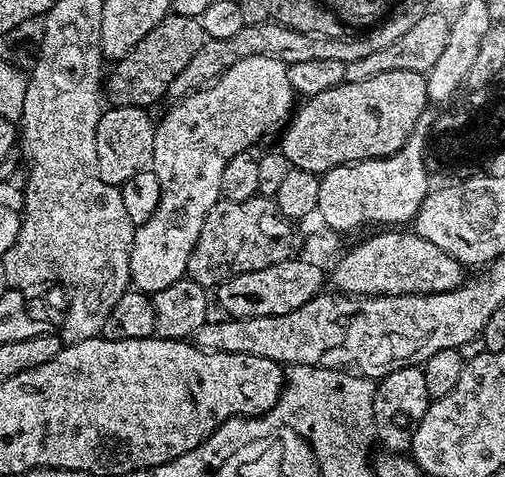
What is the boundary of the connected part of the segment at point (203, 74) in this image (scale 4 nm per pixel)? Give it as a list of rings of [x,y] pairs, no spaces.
[[[272,18],[265,24],[246,24],[243,30],[239,30],[239,34],[234,34],[231,38],[206,39],[205,44],[199,46],[199,51],[191,57],[191,62],[183,66],[183,71],[176,76],[175,82],[171,82],[168,95],[173,96],[174,101],[182,100],[197,89],[204,88],[206,84],[212,84],[218,76],[231,70],[235,62],[243,62],[243,58],[270,56],[276,60],[282,60],[287,65],[307,62],[311,55],[309,44],[311,44],[311,37],[307,34],[299,34],[299,30],[291,30]]]

